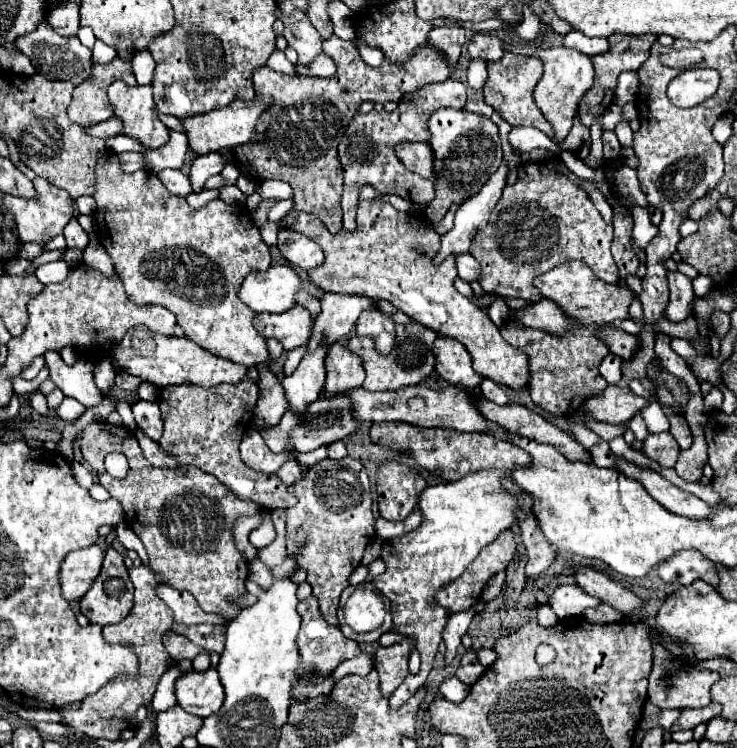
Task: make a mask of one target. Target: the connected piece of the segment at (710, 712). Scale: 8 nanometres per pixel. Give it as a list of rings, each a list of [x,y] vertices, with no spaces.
[[[711,702],[703,708],[685,708],[685,710],[681,710],[679,720],[671,726],[671,732],[693,730],[697,724],[709,722],[713,716],[719,716],[719,714],[721,714],[721,704],[717,704],[717,702]]]

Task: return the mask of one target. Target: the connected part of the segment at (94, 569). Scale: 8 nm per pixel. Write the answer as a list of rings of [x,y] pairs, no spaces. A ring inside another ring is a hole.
[[[97,544],[69,552],[61,564],[59,574],[63,596],[69,602],[79,600],[99,576],[101,564],[103,564],[103,550]]]

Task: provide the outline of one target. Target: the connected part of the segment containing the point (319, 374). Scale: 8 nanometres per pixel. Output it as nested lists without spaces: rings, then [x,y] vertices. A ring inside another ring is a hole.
[[[323,344],[317,352],[305,354],[297,370],[281,380],[285,390],[285,398],[289,402],[289,410],[293,410],[299,418],[305,414],[307,406],[315,402],[325,386],[325,354],[327,344]]]

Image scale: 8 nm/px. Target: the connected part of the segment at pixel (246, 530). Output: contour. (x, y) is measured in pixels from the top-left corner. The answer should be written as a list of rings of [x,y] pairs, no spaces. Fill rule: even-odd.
[[[259,510],[259,512],[253,514],[253,516],[239,516],[239,518],[235,518],[235,522],[233,522],[235,546],[237,546],[237,550],[239,550],[249,562],[257,556],[257,548],[251,546],[249,534],[251,534],[251,530],[255,530],[255,528],[263,522],[263,518],[265,518],[265,514],[263,514],[263,510]]]

